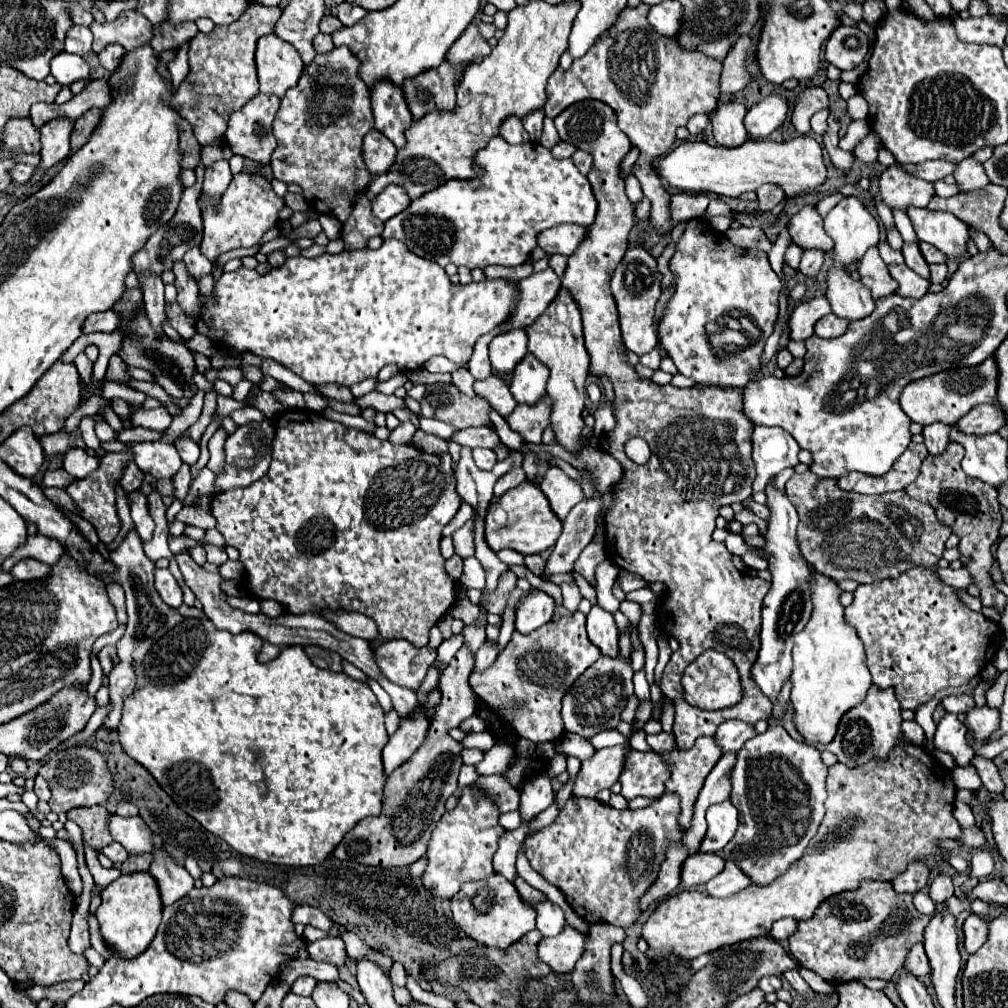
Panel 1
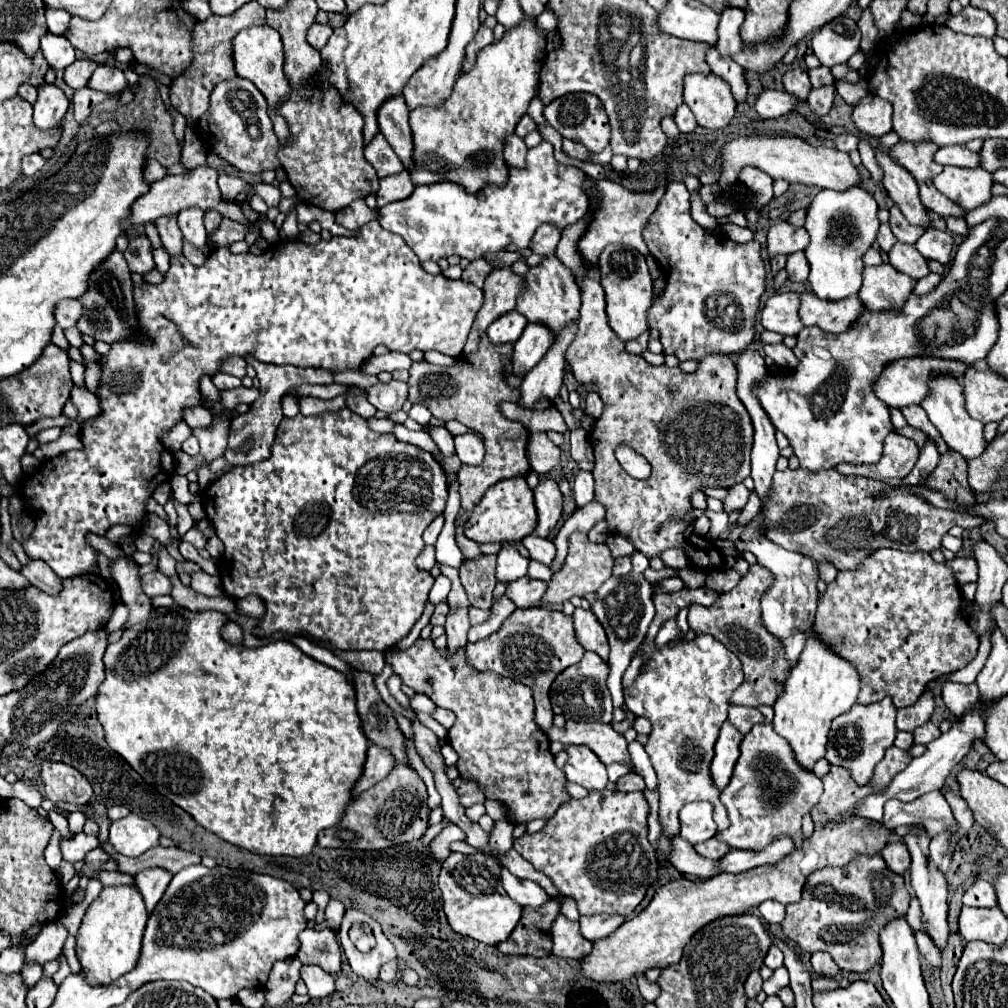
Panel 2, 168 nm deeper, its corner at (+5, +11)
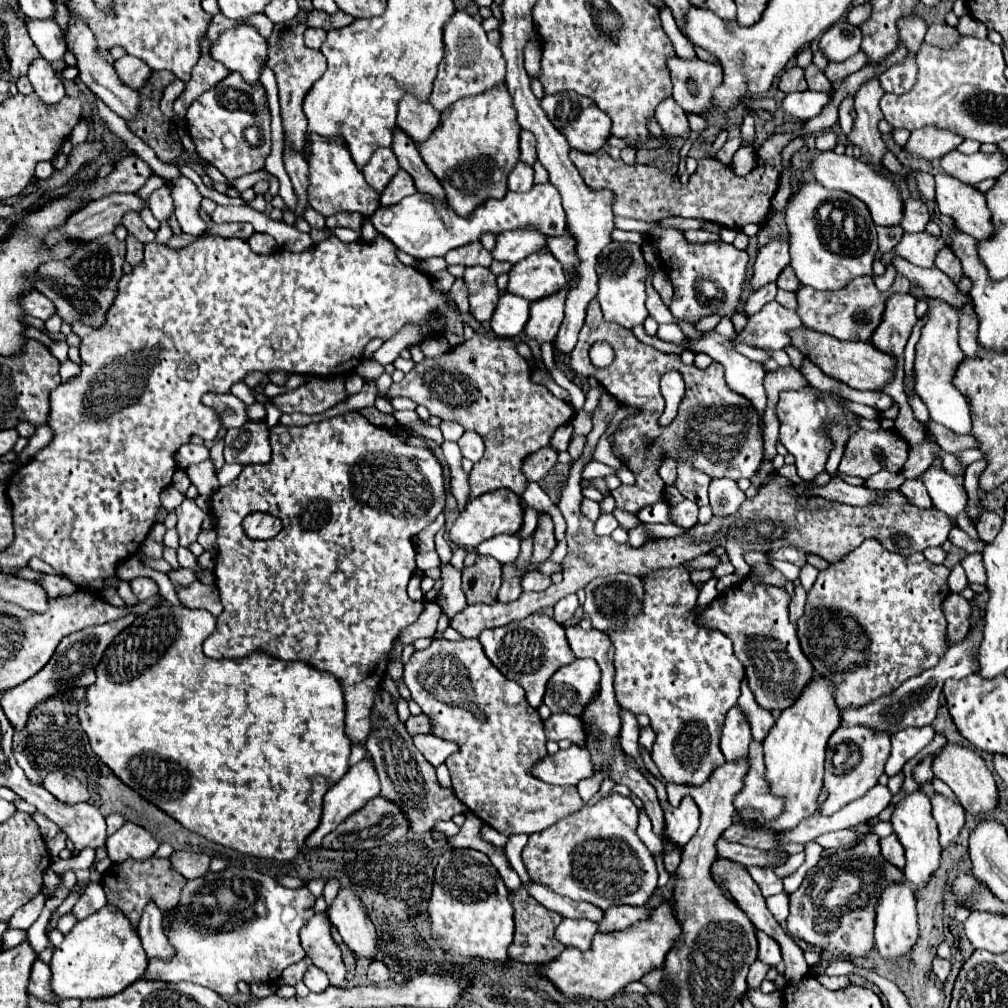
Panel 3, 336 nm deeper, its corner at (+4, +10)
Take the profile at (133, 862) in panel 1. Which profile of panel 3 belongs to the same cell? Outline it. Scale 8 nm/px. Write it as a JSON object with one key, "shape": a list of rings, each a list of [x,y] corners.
{"shape":[[[175,851],[171,855],[171,863],[173,863],[173,869],[179,871],[183,877],[195,879],[195,877],[205,877],[209,873],[211,857],[195,851]]]}

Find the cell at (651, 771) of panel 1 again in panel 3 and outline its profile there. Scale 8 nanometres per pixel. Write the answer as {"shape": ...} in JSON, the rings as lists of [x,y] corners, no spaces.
{"shape":[[[555,713],[545,721],[545,735],[551,741],[571,739],[575,745],[585,743],[585,729],[583,723],[567,713]]]}

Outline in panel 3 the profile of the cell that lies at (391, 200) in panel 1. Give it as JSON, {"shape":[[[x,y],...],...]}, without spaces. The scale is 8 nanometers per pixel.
{"shape":[[[399,171],[393,179],[391,179],[391,183],[385,187],[385,191],[383,191],[383,195],[381,195],[381,205],[395,205],[395,203],[399,203],[403,197],[407,197],[407,195],[413,195],[415,193],[415,183],[413,183],[413,179],[411,179],[411,175],[407,175],[407,171]]]}

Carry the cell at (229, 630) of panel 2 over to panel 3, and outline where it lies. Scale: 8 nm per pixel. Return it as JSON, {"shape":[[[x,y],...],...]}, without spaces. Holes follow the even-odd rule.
{"shape":[[[349,411],[345,415],[321,421],[321,423],[311,423],[305,427],[285,427],[285,425],[275,425],[269,431],[269,443],[271,443],[271,461],[261,465],[261,467],[243,467],[241,475],[217,489],[217,493],[211,497],[211,513],[217,521],[217,559],[215,559],[215,583],[223,601],[225,611],[217,617],[217,629],[205,639],[203,643],[203,653],[211,659],[241,659],[251,653],[265,653],[275,659],[283,661],[303,661],[319,671],[327,671],[335,675],[335,679],[343,687],[345,695],[345,733],[355,745],[365,745],[369,733],[371,733],[371,713],[375,707],[375,695],[379,691],[381,679],[387,673],[389,665],[389,651],[393,647],[395,637],[399,631],[419,617],[423,611],[423,603],[415,603],[407,595],[407,583],[415,573],[415,545],[413,539],[415,535],[425,529],[431,521],[437,519],[439,513],[445,509],[445,487],[443,487],[443,465],[441,461],[425,447],[415,447],[391,433],[387,427],[377,427],[369,423],[363,415],[357,411]],[[253,511],[263,511],[273,517],[279,517],[283,521],[283,529],[267,539],[267,541],[255,541],[249,539],[243,531],[243,517]]]}

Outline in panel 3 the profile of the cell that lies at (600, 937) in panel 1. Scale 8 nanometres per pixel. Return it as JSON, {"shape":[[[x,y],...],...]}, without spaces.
{"shape":[[[619,905],[619,907],[611,907],[605,911],[603,921],[599,921],[599,931],[619,931],[629,927],[631,923],[649,919],[651,909],[647,905]]]}

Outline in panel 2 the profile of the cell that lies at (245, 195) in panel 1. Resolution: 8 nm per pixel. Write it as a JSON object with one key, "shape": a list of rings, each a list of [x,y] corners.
{"shape":[[[264,182],[250,184],[250,190],[252,190],[252,194],[256,194],[256,196],[260,196],[264,202],[268,202],[270,208],[272,208],[272,206],[278,206],[278,202],[280,202],[280,198],[282,198],[282,194],[280,194],[280,190],[278,190],[276,186],[268,186],[268,184],[264,184]]]}

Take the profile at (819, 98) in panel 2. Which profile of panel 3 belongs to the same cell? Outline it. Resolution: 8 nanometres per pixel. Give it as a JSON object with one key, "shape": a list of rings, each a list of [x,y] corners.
{"shape":[[[815,63],[805,67],[803,71],[805,71],[805,81],[809,83],[809,89],[813,89],[813,91],[827,91],[831,87],[831,81],[817,69]]]}

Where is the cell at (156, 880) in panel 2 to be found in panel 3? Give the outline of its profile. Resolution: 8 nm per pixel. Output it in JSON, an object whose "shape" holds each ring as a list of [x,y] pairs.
{"shape":[[[149,903],[149,907],[145,907],[141,923],[139,923],[139,935],[141,935],[143,949],[149,959],[169,961],[169,959],[173,959],[173,955],[177,955],[177,949],[169,943],[169,939],[165,937],[161,927],[163,927],[161,911],[157,911],[157,907],[153,907],[153,903]]]}

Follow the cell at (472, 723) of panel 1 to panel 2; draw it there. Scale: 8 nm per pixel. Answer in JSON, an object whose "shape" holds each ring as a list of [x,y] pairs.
{"shape":[[[438,708],[436,712],[434,712],[434,718],[444,726],[444,728],[450,728],[456,720],[454,720],[454,712],[452,710],[446,710],[446,708]]]}

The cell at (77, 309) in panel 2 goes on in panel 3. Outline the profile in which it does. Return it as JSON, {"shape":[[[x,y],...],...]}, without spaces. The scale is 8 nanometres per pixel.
{"shape":[[[25,291],[25,293],[19,297],[19,305],[21,305],[21,309],[23,309],[27,315],[37,317],[37,319],[41,319],[41,321],[47,321],[51,315],[57,313],[55,307],[53,307],[53,303],[51,303],[45,295],[41,295],[39,291]]]}

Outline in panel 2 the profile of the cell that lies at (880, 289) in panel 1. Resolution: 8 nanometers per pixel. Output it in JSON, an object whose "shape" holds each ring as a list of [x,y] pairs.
{"shape":[[[882,262],[864,268],[864,284],[858,296],[866,306],[874,306],[874,310],[890,310],[900,308],[912,288],[914,280],[894,270],[892,264]]]}

